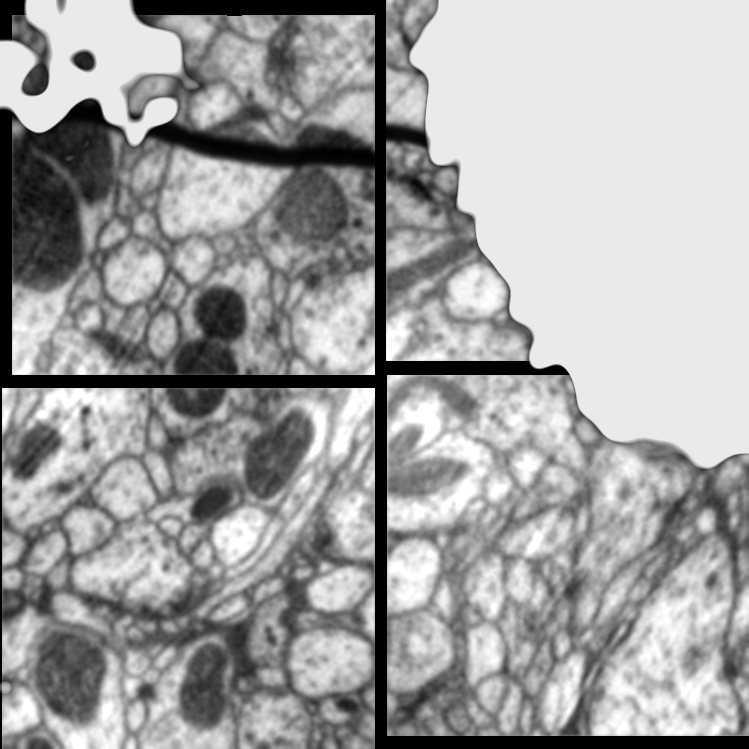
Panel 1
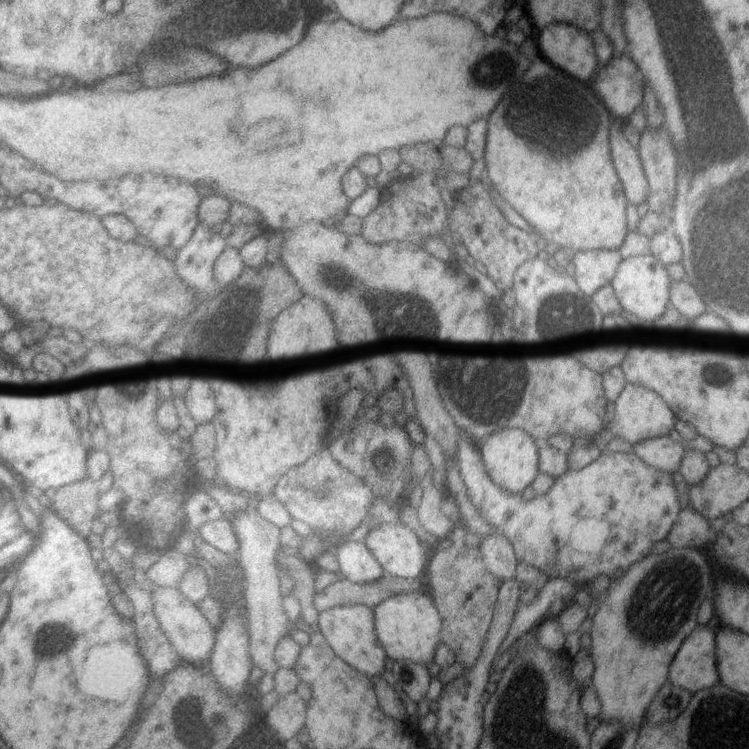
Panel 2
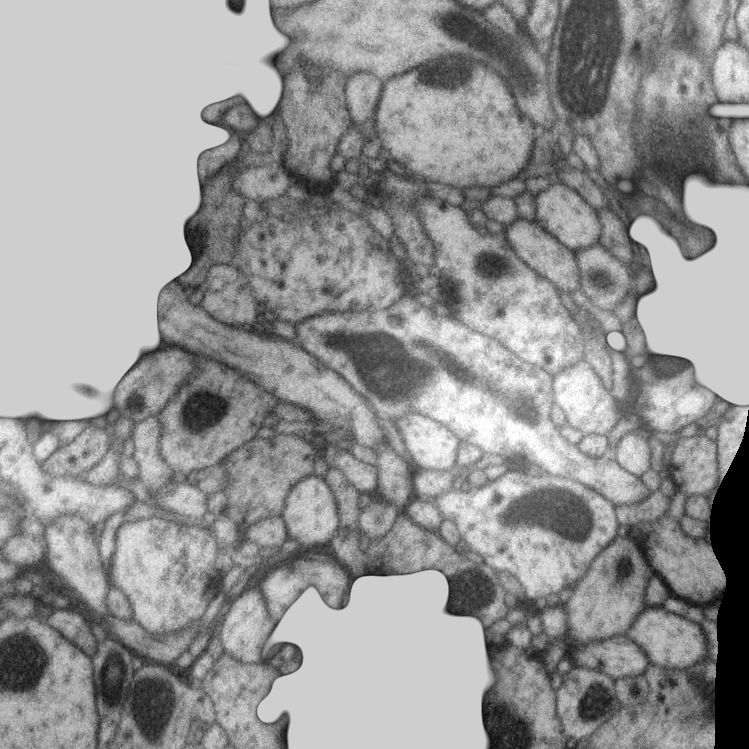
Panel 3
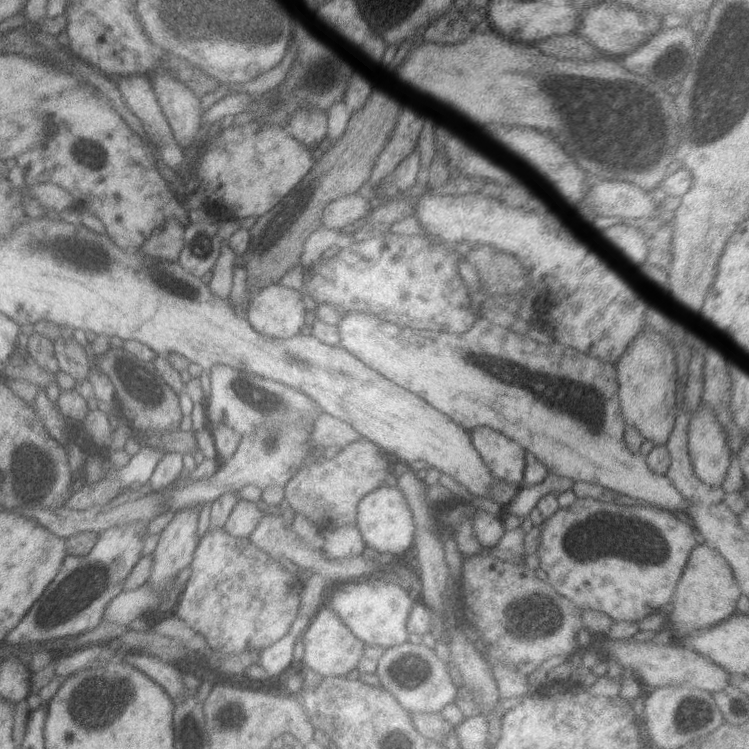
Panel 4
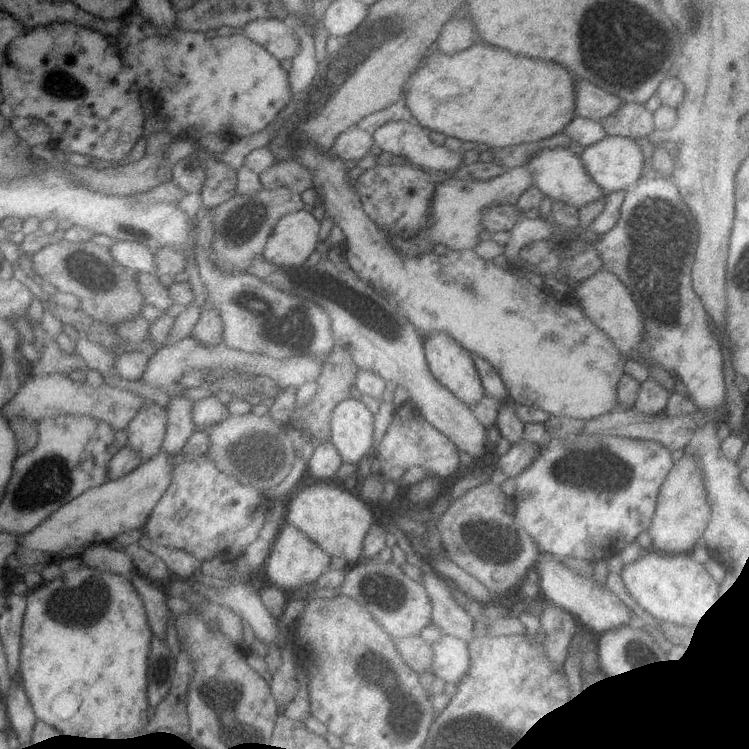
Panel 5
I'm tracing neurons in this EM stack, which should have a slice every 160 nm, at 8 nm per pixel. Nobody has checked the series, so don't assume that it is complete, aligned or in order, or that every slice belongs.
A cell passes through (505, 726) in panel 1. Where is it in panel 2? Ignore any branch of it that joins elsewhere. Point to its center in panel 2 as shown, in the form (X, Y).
(258, 537)

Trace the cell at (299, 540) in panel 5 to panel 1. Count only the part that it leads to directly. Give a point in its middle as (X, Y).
(422, 646)

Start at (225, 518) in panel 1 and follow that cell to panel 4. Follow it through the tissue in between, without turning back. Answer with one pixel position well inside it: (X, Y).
(505, 458)

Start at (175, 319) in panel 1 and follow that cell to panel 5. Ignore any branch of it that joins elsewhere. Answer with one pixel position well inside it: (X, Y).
(556, 171)

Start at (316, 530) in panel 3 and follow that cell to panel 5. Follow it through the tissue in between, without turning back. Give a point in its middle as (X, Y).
(351, 424)

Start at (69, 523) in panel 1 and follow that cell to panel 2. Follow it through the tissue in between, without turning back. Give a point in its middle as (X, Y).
(662, 452)

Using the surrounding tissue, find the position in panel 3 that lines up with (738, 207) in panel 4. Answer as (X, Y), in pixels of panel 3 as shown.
(652, 178)

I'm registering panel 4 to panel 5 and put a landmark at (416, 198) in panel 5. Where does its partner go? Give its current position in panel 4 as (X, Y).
(425, 276)

